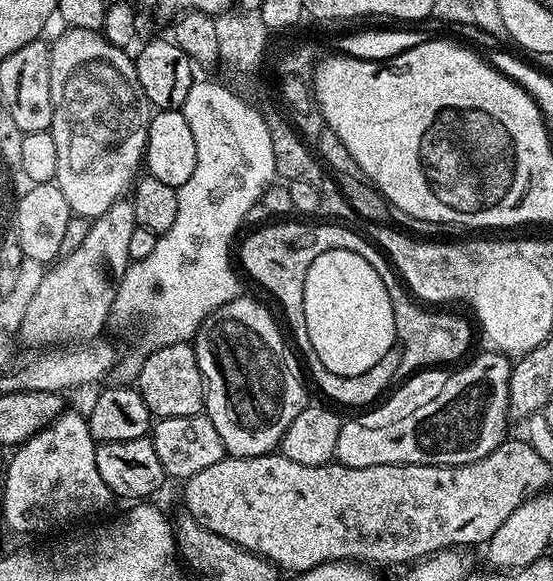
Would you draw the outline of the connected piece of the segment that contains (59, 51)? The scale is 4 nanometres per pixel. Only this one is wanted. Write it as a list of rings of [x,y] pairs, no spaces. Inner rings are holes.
[[[73,26],[64,29],[64,31],[64,34],[56,42],[52,41],[50,43],[51,87],[53,88],[53,108],[55,109],[50,132],[53,136],[53,144],[57,144],[57,172],[53,181],[55,185],[61,188],[61,192],[65,192],[65,200],[69,200],[72,215],[94,220],[105,212],[109,212],[109,208],[113,208],[113,204],[120,201],[132,189],[133,183],[136,181],[137,175],[145,162],[147,137],[149,136],[149,124],[151,123],[153,107],[151,101],[145,96],[145,88],[141,88],[141,80],[137,80],[135,59],[130,53],[127,55],[128,51],[124,47],[113,45],[108,38],[103,37],[102,33],[97,30],[86,30],[85,28]]]

